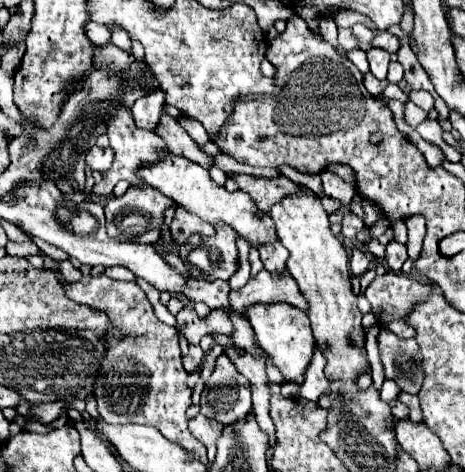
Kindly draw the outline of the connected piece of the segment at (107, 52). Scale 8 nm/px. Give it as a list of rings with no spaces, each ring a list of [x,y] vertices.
[[[108,44],[104,48],[96,50],[96,68],[102,68],[104,64],[114,64],[114,70],[122,70],[126,68],[126,64],[130,62],[130,58],[114,44]]]

